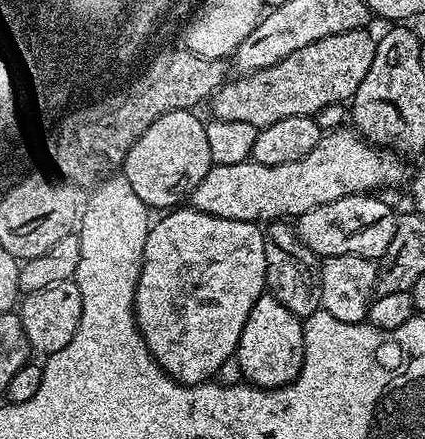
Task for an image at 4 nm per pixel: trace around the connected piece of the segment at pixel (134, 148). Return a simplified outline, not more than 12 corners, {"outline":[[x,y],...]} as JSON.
{"outline":[[192,110],[163,113],[123,174],[150,209],[173,209],[207,177],[211,149]]}

